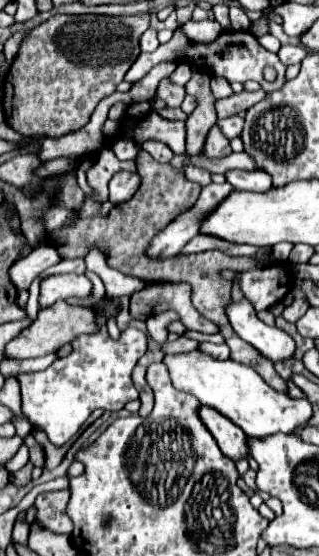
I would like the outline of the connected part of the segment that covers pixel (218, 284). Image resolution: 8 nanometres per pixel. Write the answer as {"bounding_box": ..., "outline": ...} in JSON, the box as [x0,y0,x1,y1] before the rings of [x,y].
{"bounding_box":[49,151,287,393],"outline":[[[141,151],[137,157],[137,173],[141,175],[141,187],[129,201],[115,205],[109,211],[109,215],[101,217],[101,203],[91,197],[85,197],[83,205],[77,209],[75,221],[71,225],[67,225],[65,229],[59,229],[51,237],[49,243],[57,249],[61,259],[85,257],[89,253],[87,249],[93,245],[105,255],[109,267],[113,267],[125,275],[139,277],[145,283],[149,283],[149,281],[167,281],[167,283],[185,281],[185,283],[189,283],[193,287],[193,295],[191,295],[193,307],[203,317],[207,317],[219,325],[221,335],[225,337],[225,343],[231,349],[231,359],[253,367],[263,377],[263,381],[267,381],[267,385],[271,385],[275,391],[287,393],[287,383],[277,375],[277,371],[273,369],[273,363],[265,355],[261,355],[255,347],[247,345],[231,329],[231,323],[227,321],[227,315],[223,313],[223,305],[227,301],[231,301],[231,283],[221,277],[221,271],[225,267],[246,267],[246,270],[250,270],[261,268],[264,264],[257,264],[251,257],[229,257],[227,253],[221,253],[221,251],[205,251],[205,253],[197,253],[197,255],[175,255],[175,257],[167,257],[163,261],[149,259],[145,255],[145,247],[151,243],[153,235],[159,233],[163,227],[167,227],[171,223],[171,219],[177,217],[177,213],[181,213],[183,209],[187,209],[189,205],[193,205],[197,201],[197,197],[201,193],[201,185],[187,181],[187,177],[183,173],[179,173],[175,167],[157,163],[147,151]]]}

